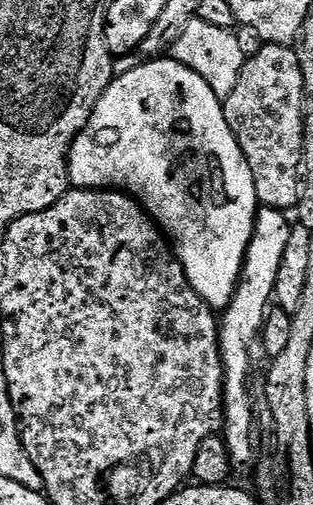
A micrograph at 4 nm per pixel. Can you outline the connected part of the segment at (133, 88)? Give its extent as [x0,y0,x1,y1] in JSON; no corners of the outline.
[68,56,258,312]

